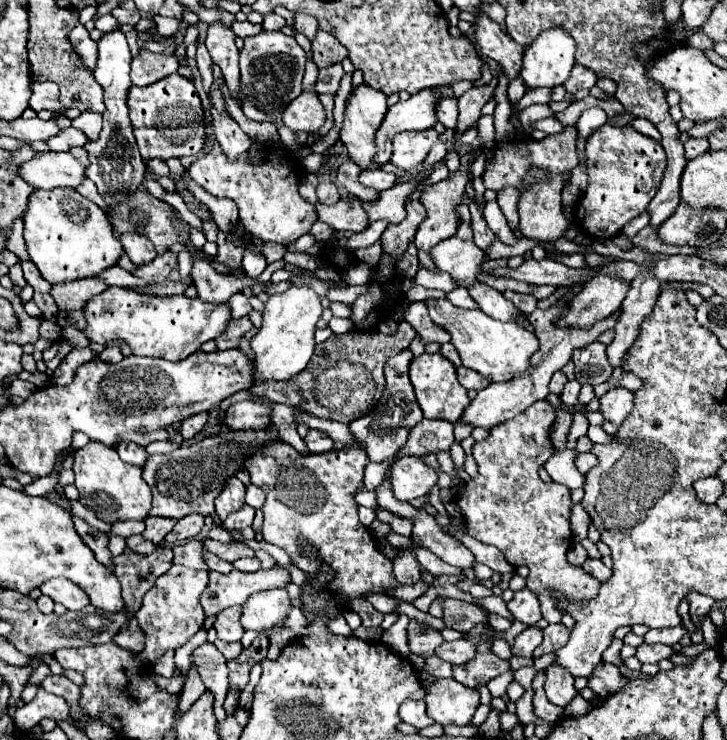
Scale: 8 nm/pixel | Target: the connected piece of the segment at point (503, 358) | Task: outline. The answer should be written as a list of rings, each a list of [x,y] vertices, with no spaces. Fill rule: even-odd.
[[[425,299],[425,305],[433,323],[451,335],[451,343],[459,351],[463,365],[485,377],[491,377],[493,381],[507,381],[515,375],[521,375],[529,367],[531,353],[539,349],[539,341],[531,331],[511,321],[495,321],[481,309],[459,309],[447,299]]]

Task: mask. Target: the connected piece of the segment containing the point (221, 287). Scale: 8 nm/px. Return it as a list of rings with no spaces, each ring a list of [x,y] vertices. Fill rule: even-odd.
[[[189,239],[183,241],[183,245],[189,249],[189,255],[193,259],[191,277],[199,291],[199,299],[207,303],[227,303],[229,297],[237,291],[243,291],[243,287],[251,285],[249,277],[233,277],[233,275],[221,275],[217,273],[211,263],[203,257],[203,251],[197,249]]]

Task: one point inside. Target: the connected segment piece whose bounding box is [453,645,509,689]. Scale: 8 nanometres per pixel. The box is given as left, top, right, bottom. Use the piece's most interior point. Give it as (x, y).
(485, 665)

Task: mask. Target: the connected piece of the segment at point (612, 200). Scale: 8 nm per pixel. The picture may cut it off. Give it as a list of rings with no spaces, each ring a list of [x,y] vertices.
[[[601,125],[587,137],[587,173],[589,185],[575,207],[575,221],[583,225],[587,233],[611,239],[625,223],[641,215],[659,189],[659,181],[665,171],[665,153],[659,141],[645,137],[631,125],[615,127]]]

